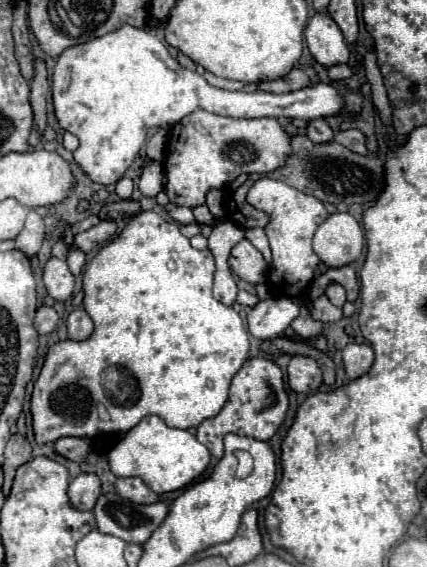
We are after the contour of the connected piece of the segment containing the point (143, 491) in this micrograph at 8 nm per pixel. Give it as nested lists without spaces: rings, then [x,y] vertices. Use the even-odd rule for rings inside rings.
[[[127,477],[127,479],[117,479],[115,489],[123,499],[131,499],[133,503],[157,503],[159,495],[153,493],[139,477]]]

